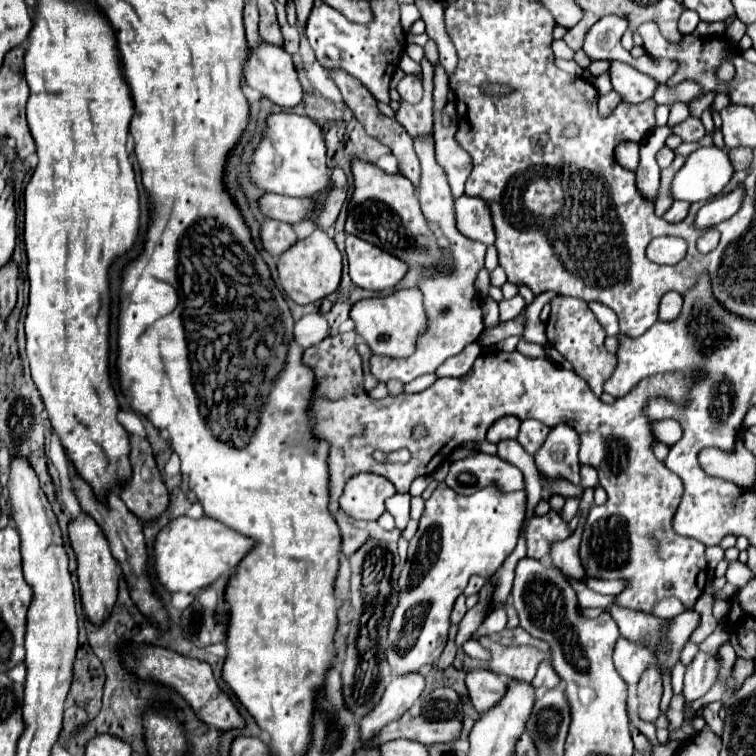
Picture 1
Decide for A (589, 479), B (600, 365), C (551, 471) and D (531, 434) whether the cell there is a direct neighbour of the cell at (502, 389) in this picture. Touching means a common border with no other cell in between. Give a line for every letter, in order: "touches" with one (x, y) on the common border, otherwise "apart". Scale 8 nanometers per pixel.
A: touches (595, 469)
B: touches (586, 382)
C: touches (576, 436)
D: touches (537, 421)

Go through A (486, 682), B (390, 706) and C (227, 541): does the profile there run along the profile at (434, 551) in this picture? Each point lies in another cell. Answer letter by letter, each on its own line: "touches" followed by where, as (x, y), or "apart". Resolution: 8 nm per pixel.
A: apart
B: touches (408, 673)
C: apart

